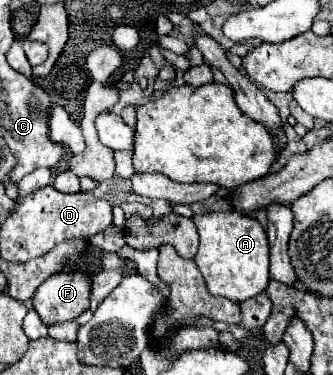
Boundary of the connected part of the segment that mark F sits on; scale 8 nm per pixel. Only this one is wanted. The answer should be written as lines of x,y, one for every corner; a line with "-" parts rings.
66,271
48,277
34,293
34,309
46,325
76,319
90,307
92,277

